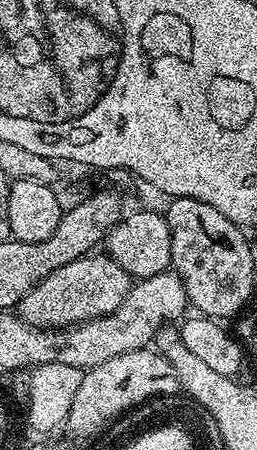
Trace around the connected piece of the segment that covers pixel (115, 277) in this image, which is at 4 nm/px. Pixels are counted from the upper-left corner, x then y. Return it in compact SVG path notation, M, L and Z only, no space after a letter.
M89 254L74 262L66 262L66 266L58 266L54 274L42 278L38 286L34 286L22 297L18 305L18 315L27 324L36 328L69 328L72 324L81 324L84 320L93 320L99 316L110 314L122 306L126 294L131 290L134 280L118 262L114 262L107 254Z

